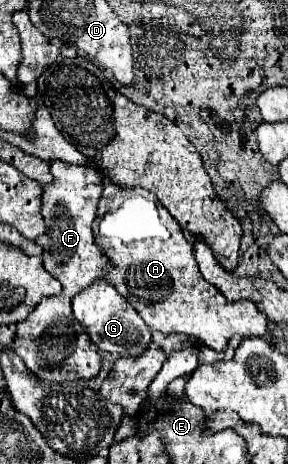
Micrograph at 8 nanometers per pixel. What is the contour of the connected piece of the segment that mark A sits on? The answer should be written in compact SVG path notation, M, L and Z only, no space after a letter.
M157 208L157 226L153 226L153 236L129 236L129 250L127 250L127 236L119 248L105 244L107 240L99 236L95 224L95 240L103 248L105 256L111 258L115 268L105 274L105 280L115 286L115 290L129 298L133 308L139 316L149 324L151 330L159 330L163 334L185 334L195 338L199 344L225 350L233 334L249 336L265 336L267 332L267 316L259 312L255 302L239 300L229 302L213 284L209 284L195 262L193 242L187 240L183 228L177 220L167 214L167 210Z

